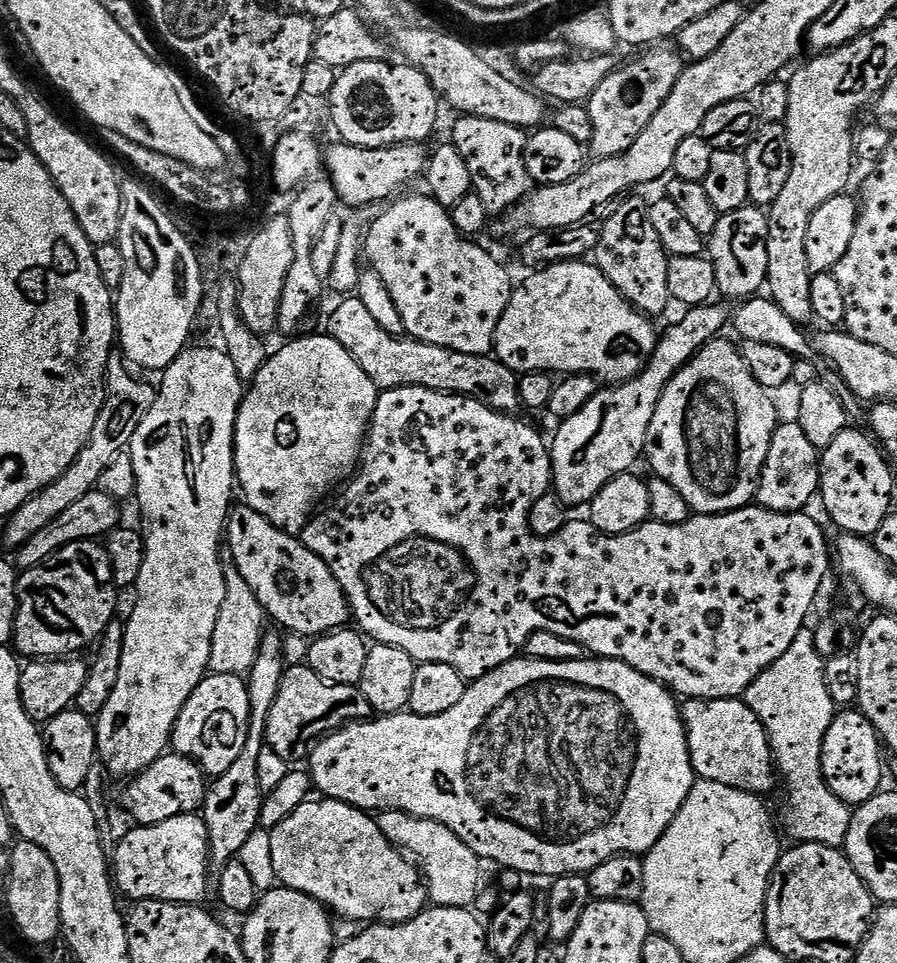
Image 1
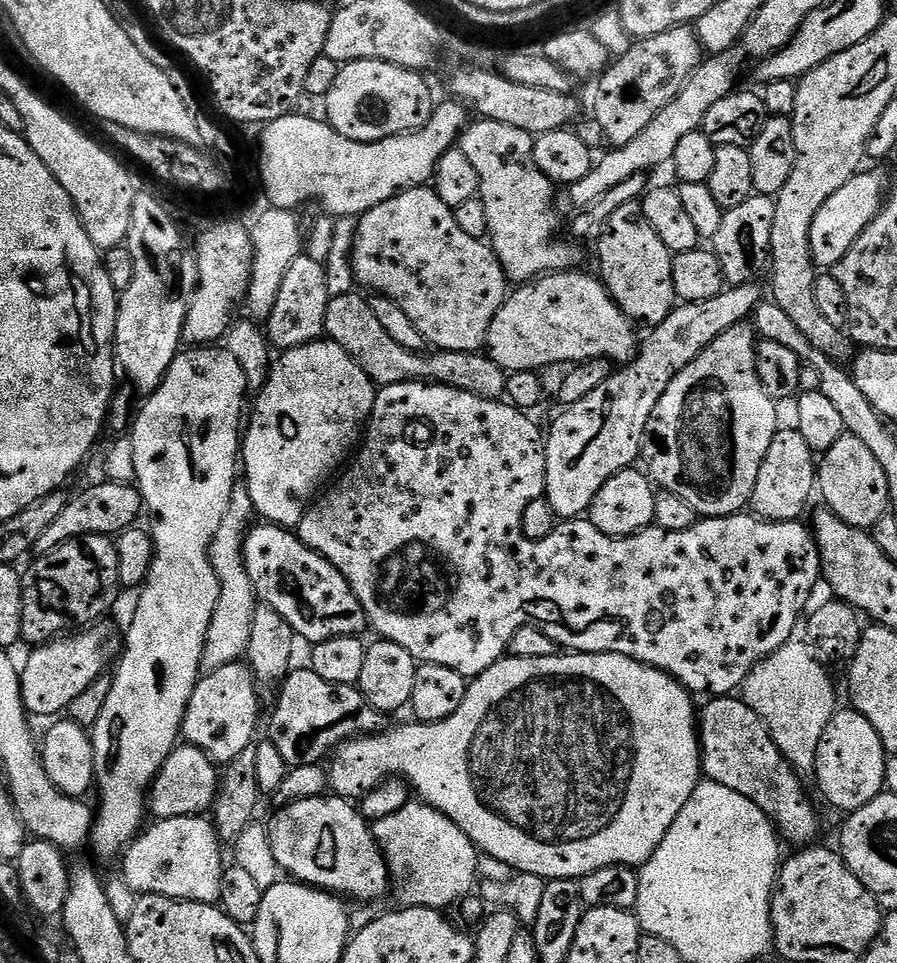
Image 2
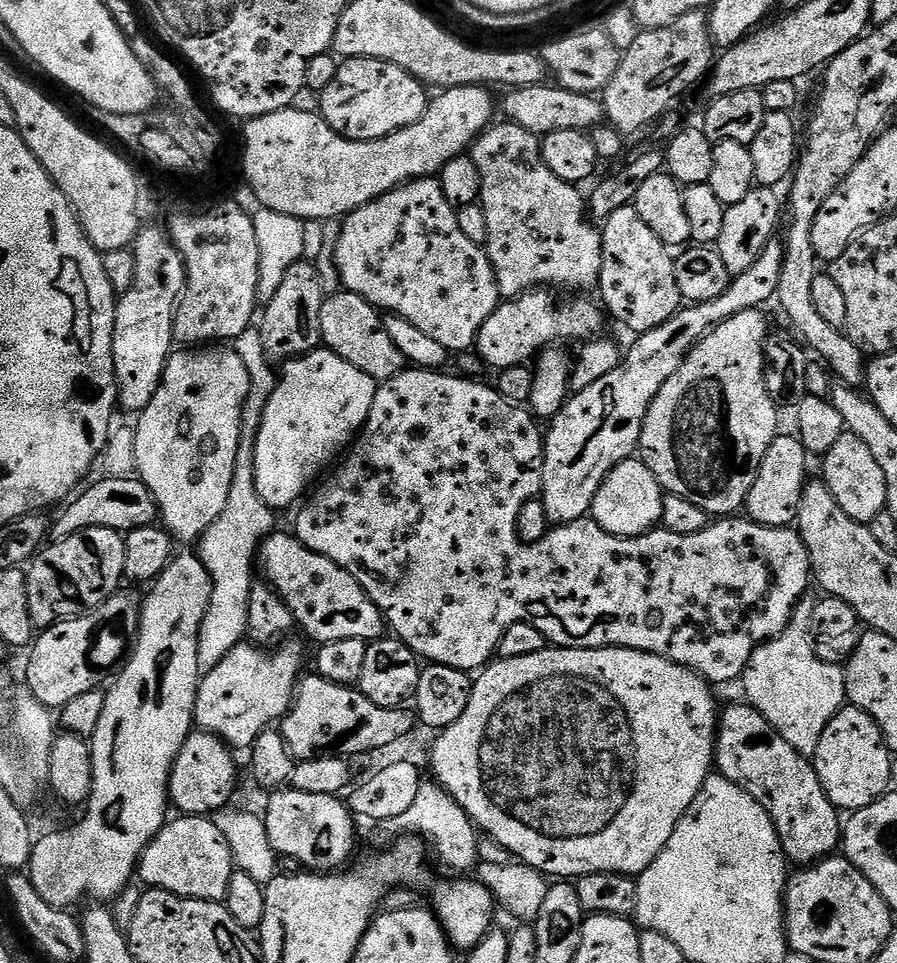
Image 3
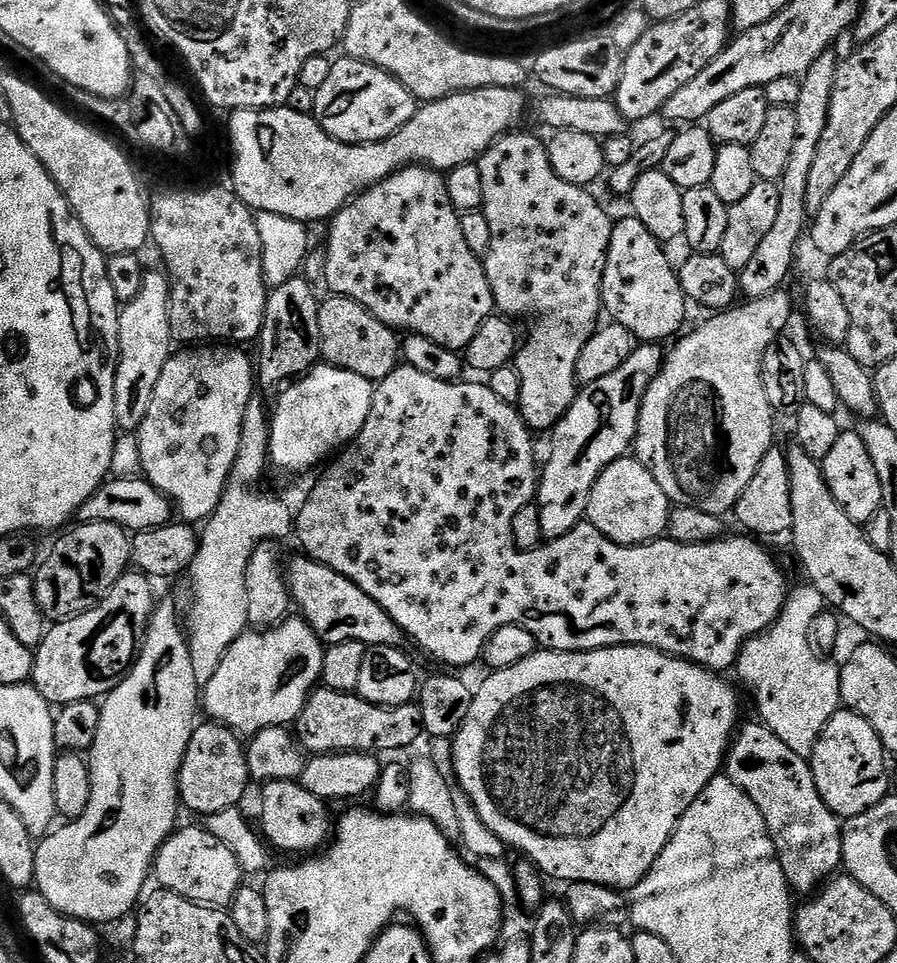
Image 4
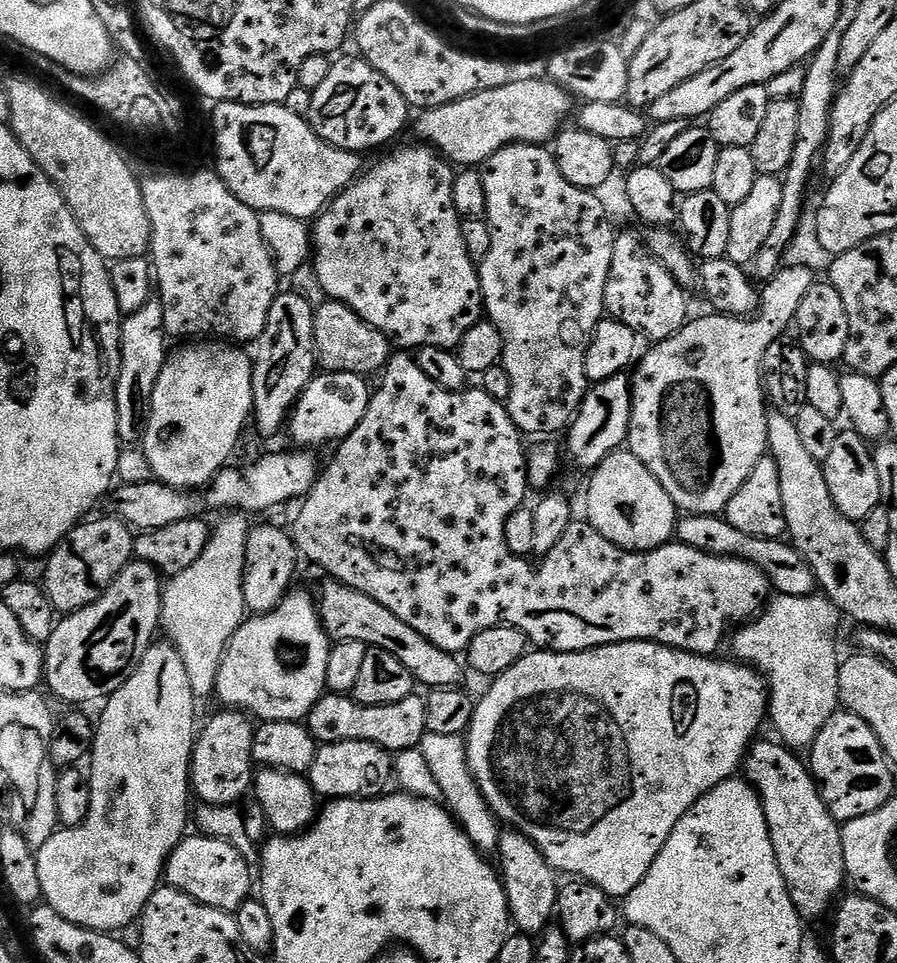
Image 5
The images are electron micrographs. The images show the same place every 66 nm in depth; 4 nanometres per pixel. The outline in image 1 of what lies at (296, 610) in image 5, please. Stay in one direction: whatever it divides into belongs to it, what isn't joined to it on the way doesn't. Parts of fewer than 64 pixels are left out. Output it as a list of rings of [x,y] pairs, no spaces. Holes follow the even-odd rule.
[[[208,674],[204,680],[190,694],[186,706],[182,706],[182,714],[178,714],[178,722],[172,731],[171,747],[184,756],[199,762],[209,777],[215,778],[226,774],[234,763],[234,758],[242,754],[242,746],[246,746],[248,737],[248,723],[250,722],[250,694],[244,676],[230,674]]]

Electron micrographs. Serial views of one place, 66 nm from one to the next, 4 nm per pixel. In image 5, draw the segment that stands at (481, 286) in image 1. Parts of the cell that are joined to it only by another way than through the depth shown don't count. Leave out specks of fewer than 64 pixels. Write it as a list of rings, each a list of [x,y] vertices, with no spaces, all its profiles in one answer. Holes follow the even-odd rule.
[[[424,142],[408,144],[405,148],[393,147],[389,156],[384,156],[372,169],[365,171],[352,181],[352,185],[343,188],[332,200],[331,204],[316,217],[314,227],[311,229],[311,247],[314,249],[314,262],[316,260],[316,280],[320,283],[323,294],[329,300],[340,300],[358,318],[362,318],[371,328],[387,336],[389,341],[400,350],[419,350],[426,346],[438,346],[455,350],[459,348],[466,330],[474,326],[485,315],[484,296],[480,292],[480,273],[477,265],[472,263],[470,254],[466,254],[466,246],[460,229],[461,216],[454,206],[454,182],[457,173],[453,165],[449,164],[435,148]]]

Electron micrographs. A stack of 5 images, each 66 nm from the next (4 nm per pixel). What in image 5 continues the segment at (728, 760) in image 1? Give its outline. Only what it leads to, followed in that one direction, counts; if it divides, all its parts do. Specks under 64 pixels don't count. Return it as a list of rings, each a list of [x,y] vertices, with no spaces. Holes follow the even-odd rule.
[[[763,738],[757,739],[748,749],[748,755],[742,765],[743,775],[749,784],[756,789],[764,804],[766,822],[770,830],[770,842],[774,846],[774,858],[778,858],[778,870],[786,878],[786,890],[805,921],[811,922],[819,916],[827,917],[834,905],[841,899],[846,888],[846,858],[842,854],[842,828],[832,817],[826,806],[819,787],[810,771],[809,765],[799,760],[797,753],[783,743],[771,744]]]

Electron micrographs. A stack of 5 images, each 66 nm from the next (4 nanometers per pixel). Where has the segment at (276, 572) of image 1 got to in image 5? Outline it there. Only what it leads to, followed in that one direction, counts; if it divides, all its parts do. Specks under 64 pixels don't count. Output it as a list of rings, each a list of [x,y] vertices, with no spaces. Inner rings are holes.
[[[330,578],[323,584],[320,596],[318,592],[318,607],[320,620],[331,641],[358,641],[371,648],[386,650],[410,670],[419,685],[424,684],[430,690],[459,687],[463,683],[461,680],[464,668],[453,653],[436,647],[410,624],[402,622],[392,611],[387,610],[386,606],[375,602],[368,595]]]

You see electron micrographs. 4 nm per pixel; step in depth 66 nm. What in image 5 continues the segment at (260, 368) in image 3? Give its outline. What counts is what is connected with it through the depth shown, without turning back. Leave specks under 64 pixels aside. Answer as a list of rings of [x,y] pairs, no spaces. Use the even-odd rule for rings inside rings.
[[[228,514],[220,525],[212,528],[206,550],[202,550],[194,566],[186,566],[182,574],[171,577],[163,585],[162,621],[163,635],[178,650],[182,666],[190,678],[192,692],[198,698],[211,697],[216,691],[218,670],[228,643],[238,626],[246,619],[242,598],[244,563],[246,562],[246,538],[250,527],[244,514]]]

